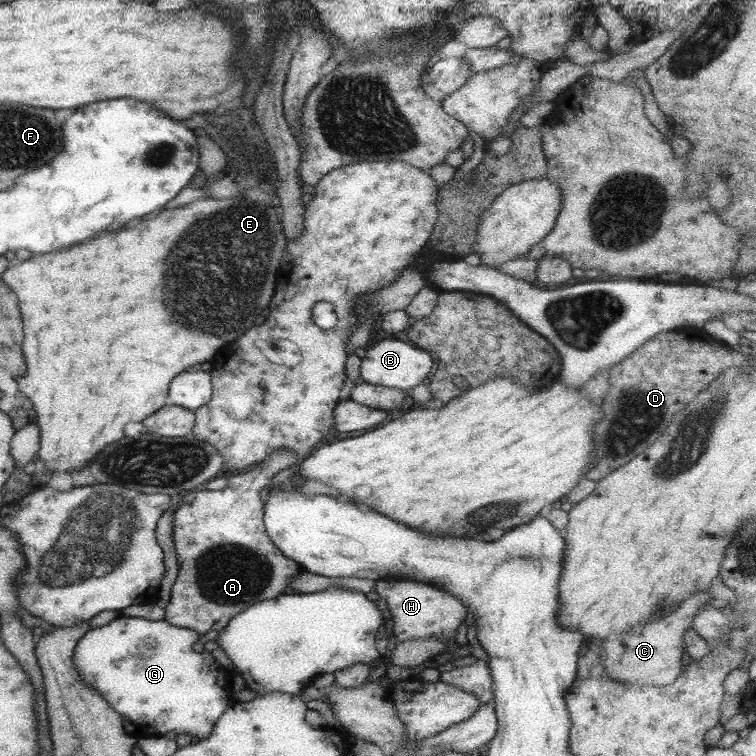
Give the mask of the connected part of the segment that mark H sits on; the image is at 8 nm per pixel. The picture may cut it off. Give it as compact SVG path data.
M380 579L375 584L373 596L385 600L387 610L391 612L391 622L393 622L391 630L395 640L399 640L398 643L417 638L431 638L431 636L448 641L455 635L467 613L465 606L457 598L434 587L404 579Z

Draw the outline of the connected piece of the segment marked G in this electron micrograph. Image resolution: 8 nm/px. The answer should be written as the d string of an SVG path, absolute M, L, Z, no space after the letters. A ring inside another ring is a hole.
M117 618L105 626L89 629L73 648L73 667L79 678L93 688L107 706L115 711L121 719L124 731L132 738L153 737L173 730L175 734L189 733L194 741L207 738L215 720L223 714L229 704L229 680L227 672L215 662L209 651L193 651L193 644L199 638L198 633L187 628L177 628L164 620L155 622L143 618ZM149 638L149 654L141 650L141 640Z

